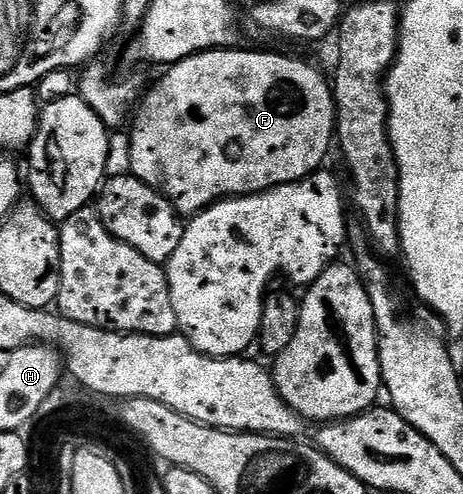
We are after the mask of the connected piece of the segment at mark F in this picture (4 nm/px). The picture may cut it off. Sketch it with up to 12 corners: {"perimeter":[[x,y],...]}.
{"perimeter":[[204,50],[131,119],[181,216],[301,182],[336,129],[300,58]]}

